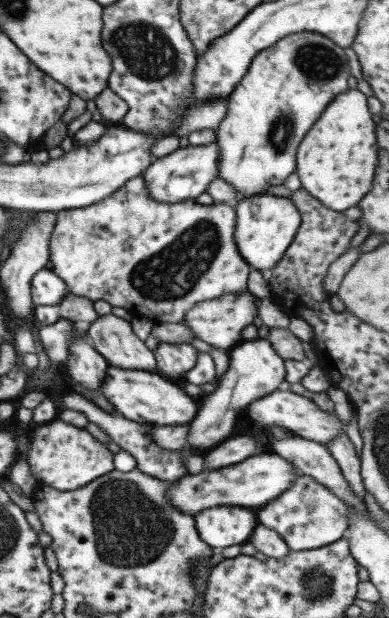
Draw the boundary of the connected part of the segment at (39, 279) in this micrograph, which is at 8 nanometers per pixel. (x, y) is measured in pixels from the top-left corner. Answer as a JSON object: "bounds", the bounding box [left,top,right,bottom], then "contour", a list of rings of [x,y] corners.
{"bounds":[29,268,67,307],"contour":[[[41,268],[32,275],[29,282],[30,296],[33,306],[51,307],[67,293],[67,286],[51,269]]]}

